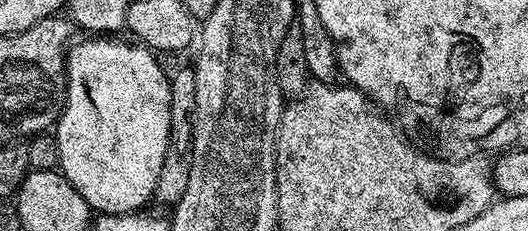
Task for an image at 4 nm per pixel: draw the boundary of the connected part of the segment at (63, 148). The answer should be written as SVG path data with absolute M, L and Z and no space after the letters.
M92 35L87 38L89 41L77 40L75 44L67 50L66 53L66 92L64 94L64 108L60 110L60 117L57 119L54 126L54 136L56 138L56 146L58 147L58 155L60 156L60 164L58 166L59 172L63 173L64 178L70 182L78 191L78 195L82 195L82 199L86 199L86 203L95 211L97 214L103 215L105 213L134 213L145 208L144 204L149 200L153 200L156 192L156 184L158 183L158 171L162 171L162 159L166 159L166 143L168 142L168 136L170 135L170 83L168 82L169 74L164 73L164 69L160 66L161 58L157 56L153 50L139 44L131 43L127 45L124 41L116 41L120 39L113 39L108 35Z

